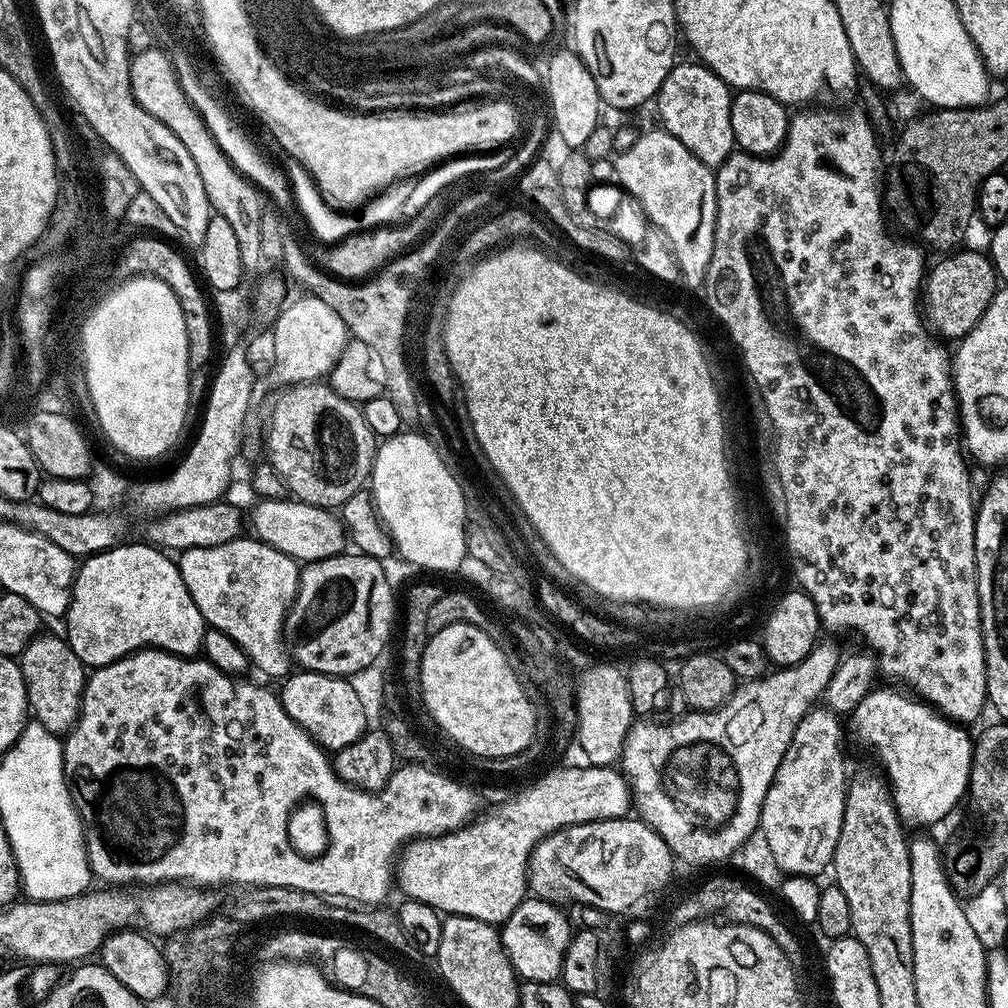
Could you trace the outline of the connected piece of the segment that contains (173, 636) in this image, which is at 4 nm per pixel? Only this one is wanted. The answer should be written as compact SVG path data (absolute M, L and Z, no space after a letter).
M147 542L128 543L95 552L93 556L85 556L79 561L66 613L69 646L82 664L92 670L103 664L112 664L142 648L161 648L176 656L195 657L204 643L206 625L198 606L194 606L194 598L190 598L190 590L186 590L186 582L182 582L177 561Z

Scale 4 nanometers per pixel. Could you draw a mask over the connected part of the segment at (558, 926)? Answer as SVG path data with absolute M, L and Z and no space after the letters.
M526 898L512 911L510 918L499 929L512 969L521 981L533 984L550 984L562 976L564 951L568 948L570 931L568 920L551 900Z

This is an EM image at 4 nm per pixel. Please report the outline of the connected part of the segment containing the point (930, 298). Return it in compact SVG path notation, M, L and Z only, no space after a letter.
M953 251L945 260L940 260L936 265L927 269L922 285L922 312L926 317L933 333L944 331L950 335L959 337L970 331L976 325L976 319L986 310L986 306L992 301L992 296L998 291L998 273L991 259L980 252Z

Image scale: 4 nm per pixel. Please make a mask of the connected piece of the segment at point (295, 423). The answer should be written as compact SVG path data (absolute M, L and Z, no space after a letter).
M327 383L293 384L280 391L284 392L277 394L268 416L268 433L264 436L264 444L268 447L266 460L295 499L319 508L339 509L369 483L378 447L377 437L373 436L370 426L366 426L363 411L353 401L342 398Z

